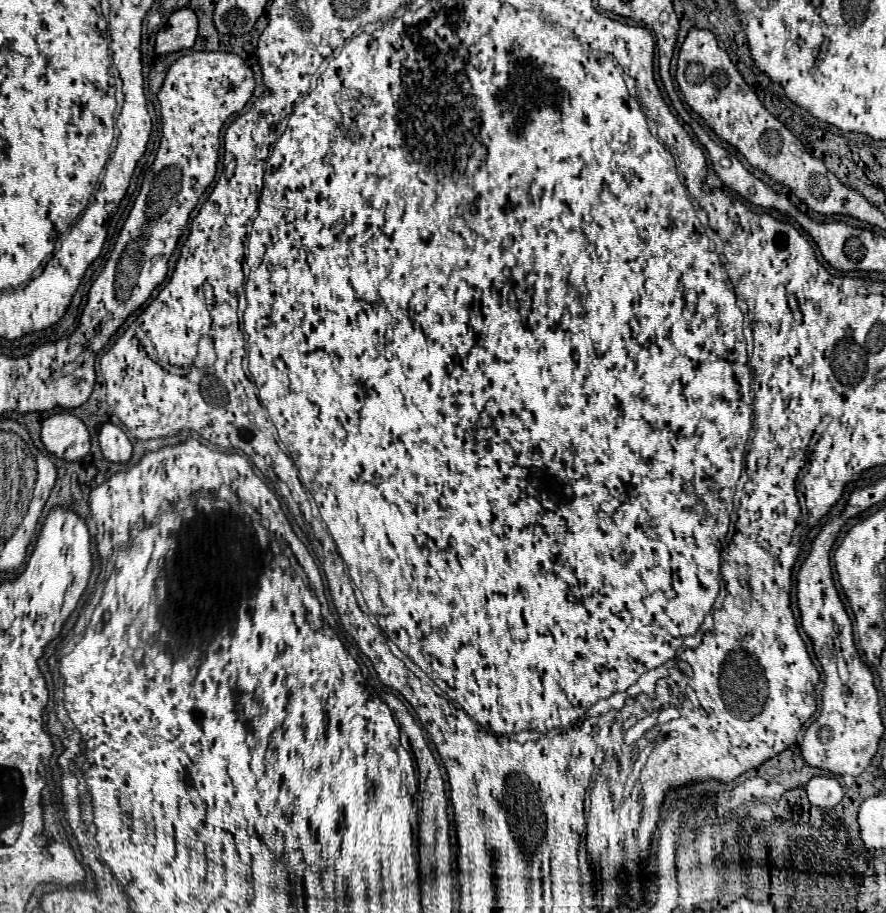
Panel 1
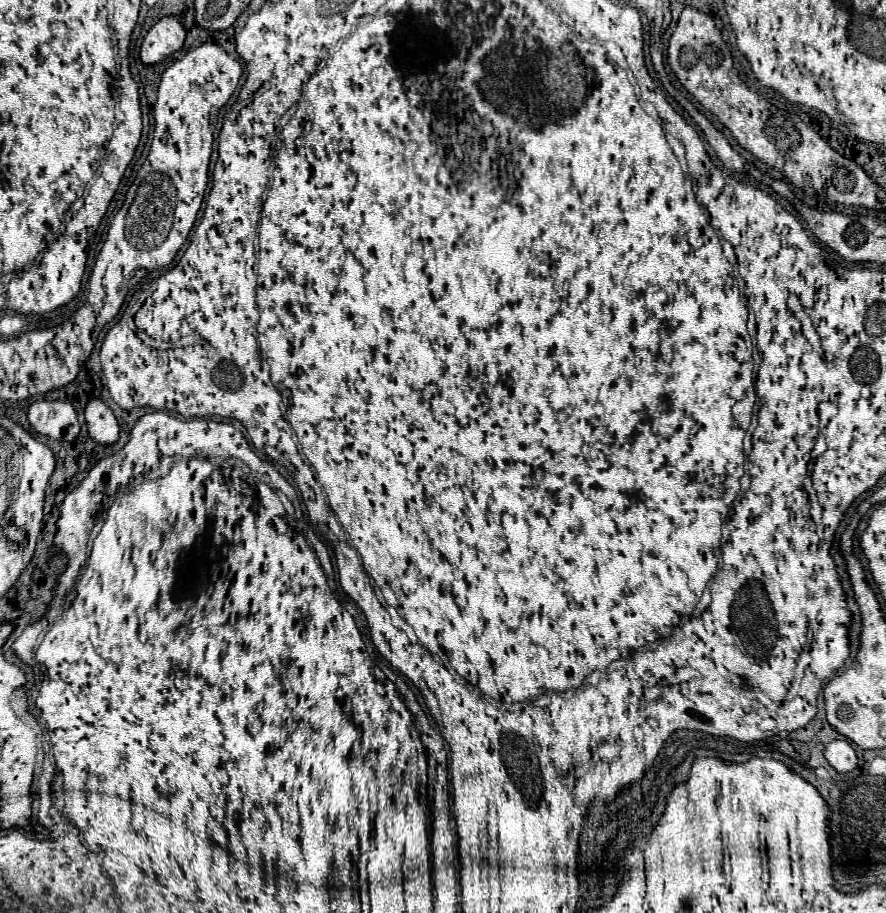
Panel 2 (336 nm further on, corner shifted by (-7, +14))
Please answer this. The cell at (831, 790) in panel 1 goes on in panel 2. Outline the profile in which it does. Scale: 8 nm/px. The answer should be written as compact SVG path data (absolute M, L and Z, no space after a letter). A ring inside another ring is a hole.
M836 739L830 741L824 749L824 757L828 759L828 763L838 771L838 773L848 773L856 767L858 757L854 747L846 741L846 739Z

